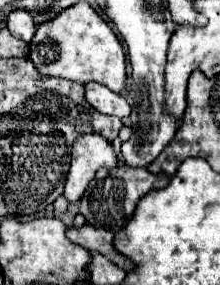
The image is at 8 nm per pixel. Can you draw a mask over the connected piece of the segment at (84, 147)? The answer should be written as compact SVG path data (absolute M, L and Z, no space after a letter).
M81 135L71 149L71 169L63 189L69 203L77 203L85 193L89 181L101 167L115 167L117 157L109 141L99 135Z

